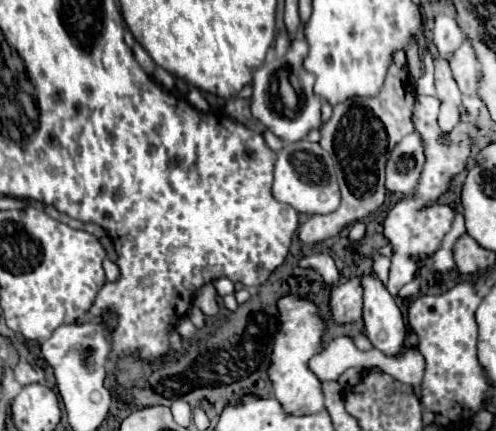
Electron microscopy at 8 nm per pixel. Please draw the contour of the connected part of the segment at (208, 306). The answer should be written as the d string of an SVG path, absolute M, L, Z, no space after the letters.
M207 283L205 287L197 289L197 295L193 297L193 305L197 305L205 315L215 315L217 313L217 293L213 289L211 283Z

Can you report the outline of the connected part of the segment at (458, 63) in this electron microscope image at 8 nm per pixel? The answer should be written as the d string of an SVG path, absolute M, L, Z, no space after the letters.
M453 55L451 59L453 77L465 95L477 93L477 57L475 55Z

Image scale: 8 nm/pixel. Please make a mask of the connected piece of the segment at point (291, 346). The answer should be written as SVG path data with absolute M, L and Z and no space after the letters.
M297 293L285 295L277 301L279 313L279 331L273 335L273 351L271 363L267 367L267 377L273 385L275 397L283 403L283 409L293 415L303 413L319 413L325 409L323 405L323 387L319 377L309 369L309 359L323 351L323 333L327 327L327 319L321 315L319 307Z

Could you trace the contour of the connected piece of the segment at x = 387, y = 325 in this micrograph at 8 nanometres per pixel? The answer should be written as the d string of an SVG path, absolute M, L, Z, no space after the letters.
M365 273L361 277L363 287L363 319L365 319L365 331L369 335L369 341L375 349L383 351L385 355L399 353L407 327L403 321L403 315L387 291L387 287L371 273Z

